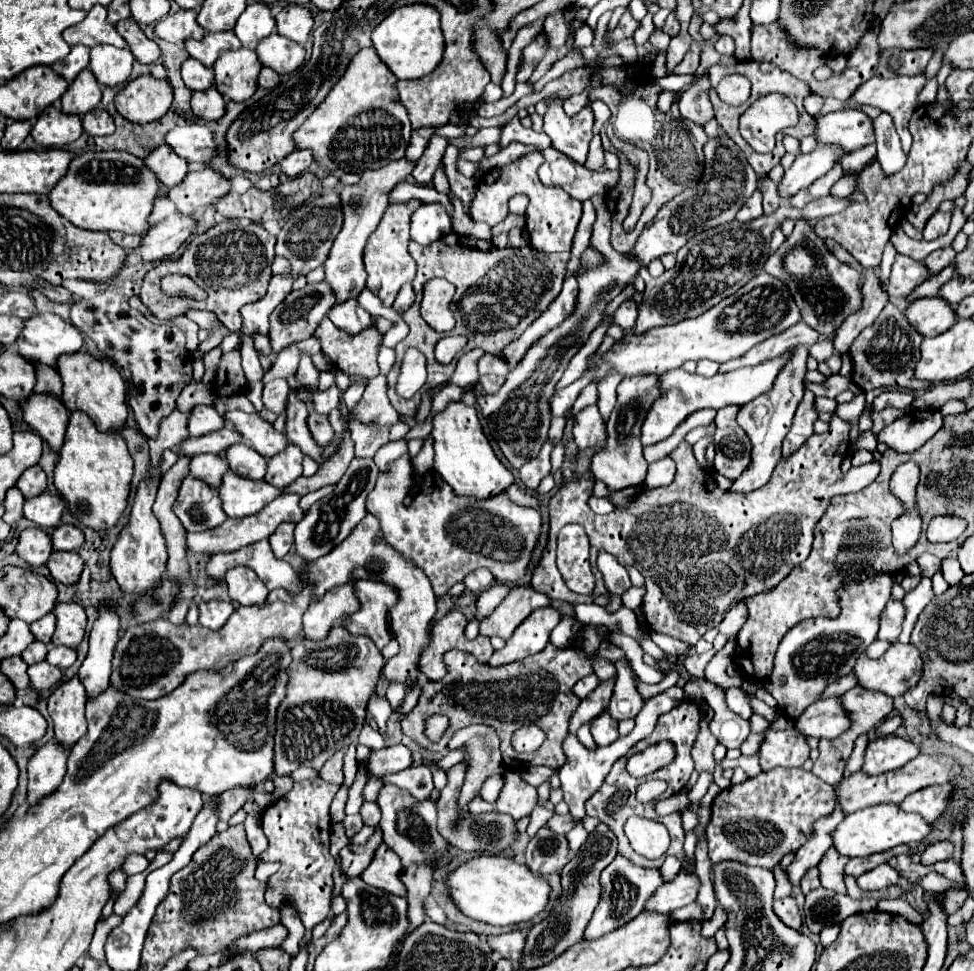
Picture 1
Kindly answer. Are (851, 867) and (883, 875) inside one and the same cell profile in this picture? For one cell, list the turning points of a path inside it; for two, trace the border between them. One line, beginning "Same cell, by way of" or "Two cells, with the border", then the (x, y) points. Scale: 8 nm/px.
Two cells, with the border (857, 879), (862, 874), (865, 874), (866, 872), (873, 870), (877, 865), (880, 865), (881, 863), (887, 863)

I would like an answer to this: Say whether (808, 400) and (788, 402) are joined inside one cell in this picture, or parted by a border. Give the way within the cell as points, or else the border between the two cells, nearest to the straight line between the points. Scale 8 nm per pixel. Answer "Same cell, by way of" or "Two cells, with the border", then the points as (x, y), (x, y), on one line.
Two cells, with the border (783, 459), (782, 443), (792, 426), (796, 410), (798, 409), (800, 402), (802, 401), (805, 389)

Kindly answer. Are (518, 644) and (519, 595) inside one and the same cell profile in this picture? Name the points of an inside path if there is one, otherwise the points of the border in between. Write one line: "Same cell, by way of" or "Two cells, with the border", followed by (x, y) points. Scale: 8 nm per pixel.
Two cells, with the border (506, 641), (512, 637), (515, 627), (528, 618), (534, 610), (554, 606)

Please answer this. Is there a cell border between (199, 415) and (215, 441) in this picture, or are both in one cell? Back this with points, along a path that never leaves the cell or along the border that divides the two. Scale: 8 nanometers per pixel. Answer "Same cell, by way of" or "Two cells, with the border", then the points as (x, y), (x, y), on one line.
Two cells, with the border (188, 436), (203, 436), (204, 434), (209, 434), (210, 432), (221, 430), (226, 426)

